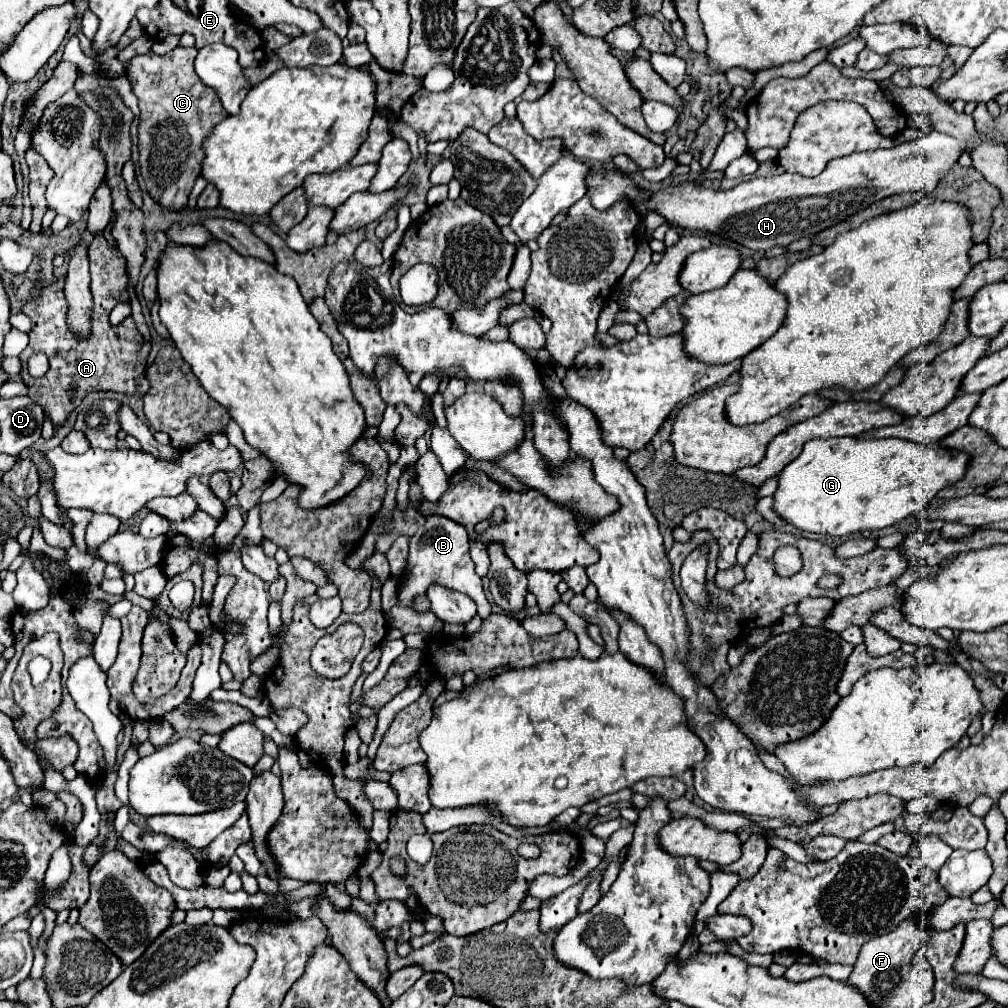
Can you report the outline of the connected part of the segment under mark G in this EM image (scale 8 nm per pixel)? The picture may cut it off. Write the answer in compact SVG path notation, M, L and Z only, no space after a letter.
M812 439L804 443L800 455L788 463L778 475L778 489L774 491L774 513L800 531L818 535L850 535L858 531L884 529L902 519L920 513L944 487L954 485L968 471L968 455L944 449L940 445L924 447L920 443L902 439Z

